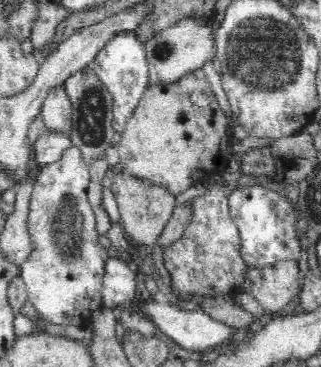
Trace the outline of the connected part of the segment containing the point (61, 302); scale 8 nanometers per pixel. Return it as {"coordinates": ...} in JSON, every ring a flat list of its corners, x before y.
{"coordinates":[[72,145,63,152,58,162,38,168,31,188,28,204,30,212,26,219,31,251,20,265,20,273,27,288,27,300,41,318,50,323,85,326,92,320,93,313,103,308,101,288,106,262,111,257,98,238,95,215,87,197,87,190,91,187,89,178,89,165,83,159,80,149]]}

